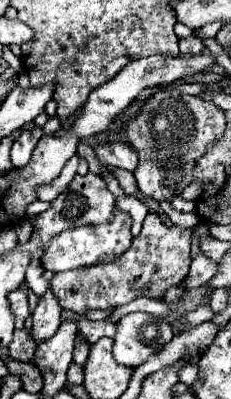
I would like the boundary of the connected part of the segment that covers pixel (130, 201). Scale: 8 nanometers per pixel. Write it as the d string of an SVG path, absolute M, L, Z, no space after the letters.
M124 195L116 198L119 210L128 213L132 218L131 233L136 237L143 225L143 221L148 214L148 210L143 202L134 196Z

